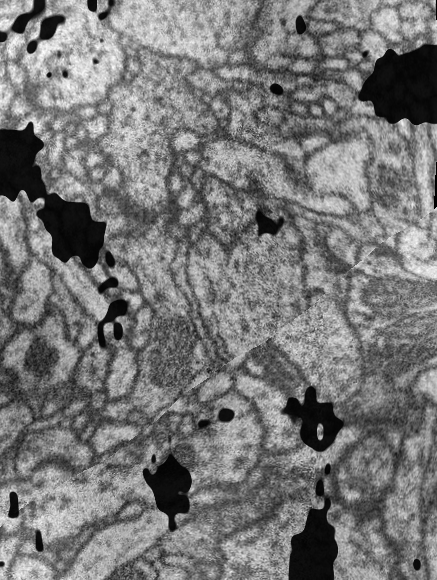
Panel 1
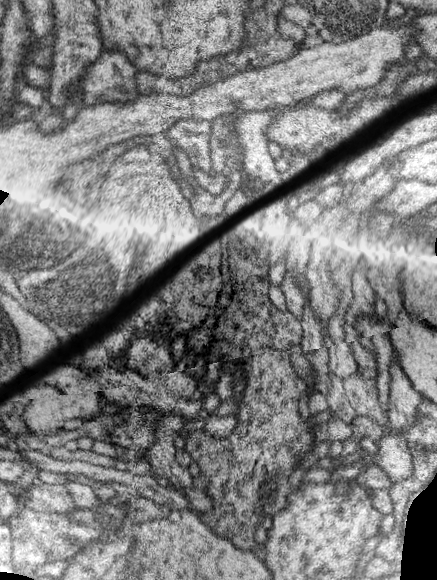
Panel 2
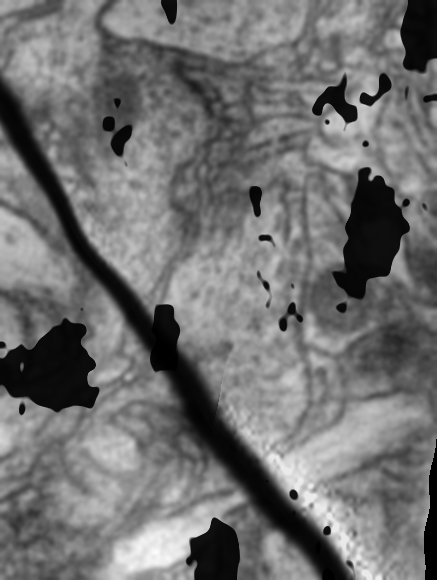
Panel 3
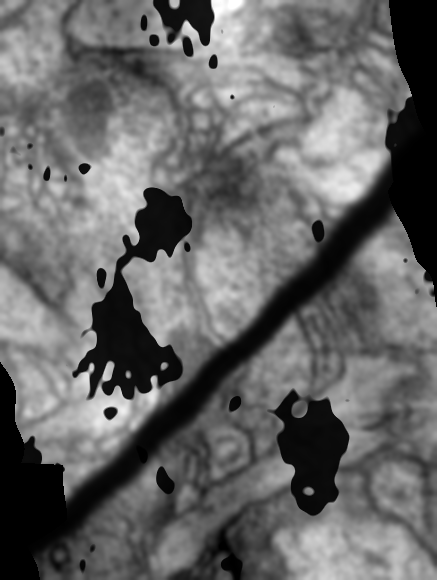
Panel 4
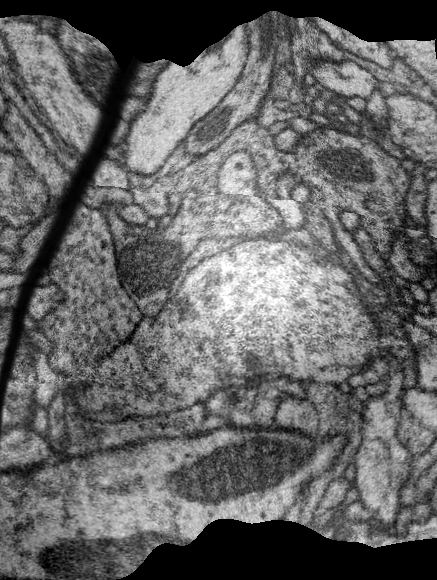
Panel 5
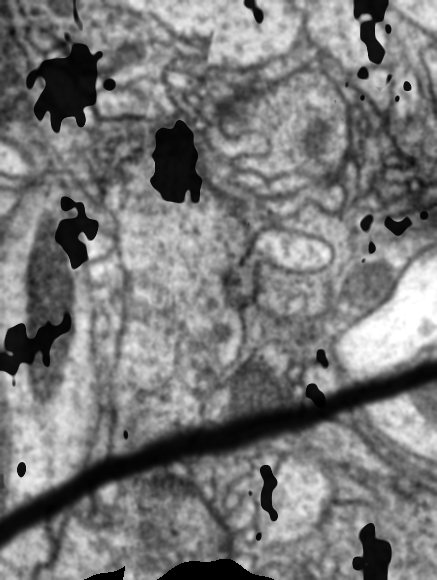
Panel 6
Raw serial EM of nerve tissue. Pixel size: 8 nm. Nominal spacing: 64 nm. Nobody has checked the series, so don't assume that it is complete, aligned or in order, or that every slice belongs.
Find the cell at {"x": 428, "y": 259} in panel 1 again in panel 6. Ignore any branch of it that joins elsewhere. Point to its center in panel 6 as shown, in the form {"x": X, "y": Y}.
{"x": 96, "y": 245}

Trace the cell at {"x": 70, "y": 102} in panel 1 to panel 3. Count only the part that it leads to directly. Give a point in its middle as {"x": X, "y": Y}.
{"x": 56, "y": 55}

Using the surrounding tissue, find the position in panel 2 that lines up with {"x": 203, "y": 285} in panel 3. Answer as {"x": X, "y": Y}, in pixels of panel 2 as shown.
{"x": 180, "y": 287}

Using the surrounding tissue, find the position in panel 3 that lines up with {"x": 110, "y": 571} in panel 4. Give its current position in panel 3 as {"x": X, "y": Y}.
{"x": 66, "y": 567}

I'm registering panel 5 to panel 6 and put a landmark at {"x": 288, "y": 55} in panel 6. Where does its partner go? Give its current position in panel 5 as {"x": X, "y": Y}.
{"x": 428, "y": 189}

